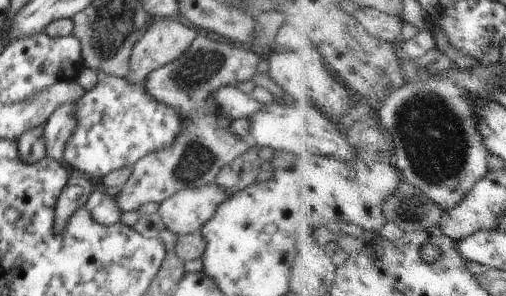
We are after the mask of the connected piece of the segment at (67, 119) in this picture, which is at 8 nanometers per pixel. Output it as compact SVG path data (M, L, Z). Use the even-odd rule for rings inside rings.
M78 101L60 105L44 124L46 157L63 162L66 141L70 139L74 127L76 127L76 119L74 119L76 103L78 103Z

